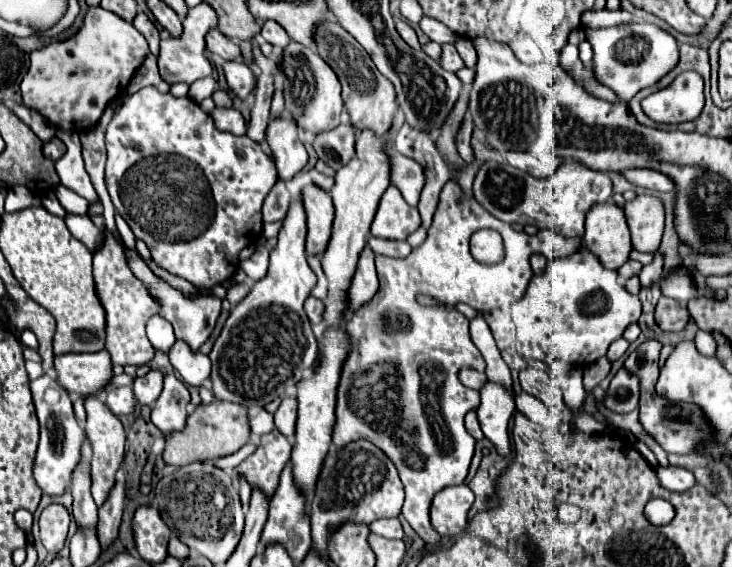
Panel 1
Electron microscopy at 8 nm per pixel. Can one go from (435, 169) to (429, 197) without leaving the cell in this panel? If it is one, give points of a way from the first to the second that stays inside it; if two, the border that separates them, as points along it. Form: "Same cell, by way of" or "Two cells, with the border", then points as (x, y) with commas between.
Same cell, by way of (431, 183)

